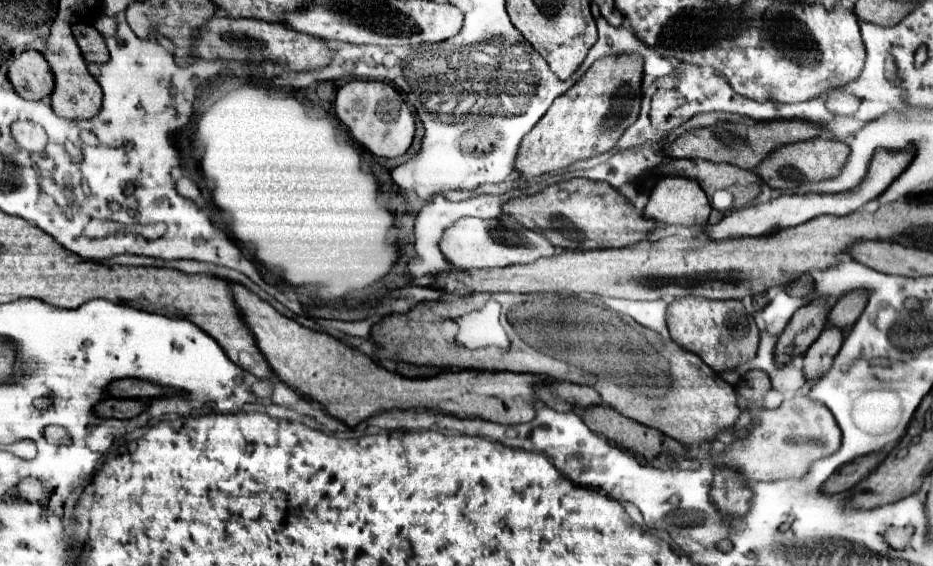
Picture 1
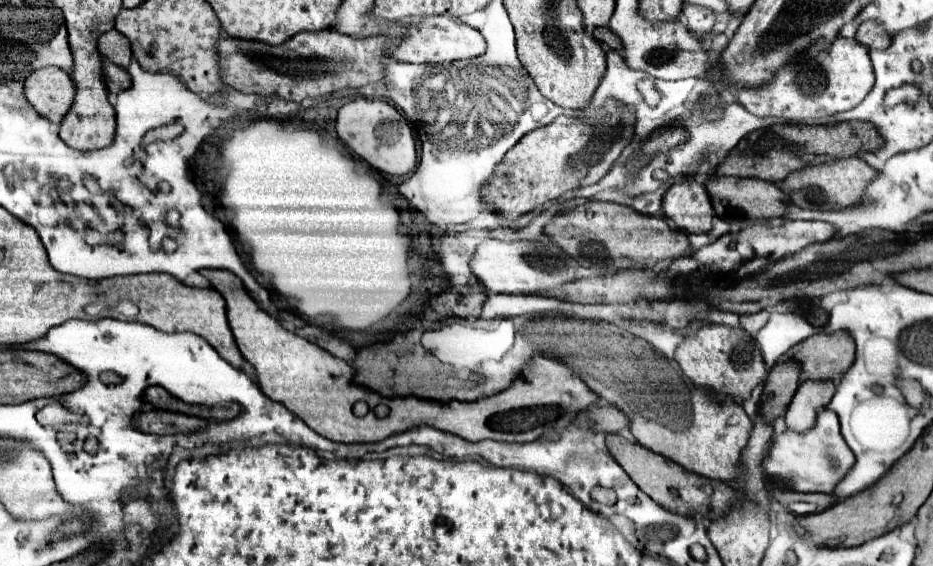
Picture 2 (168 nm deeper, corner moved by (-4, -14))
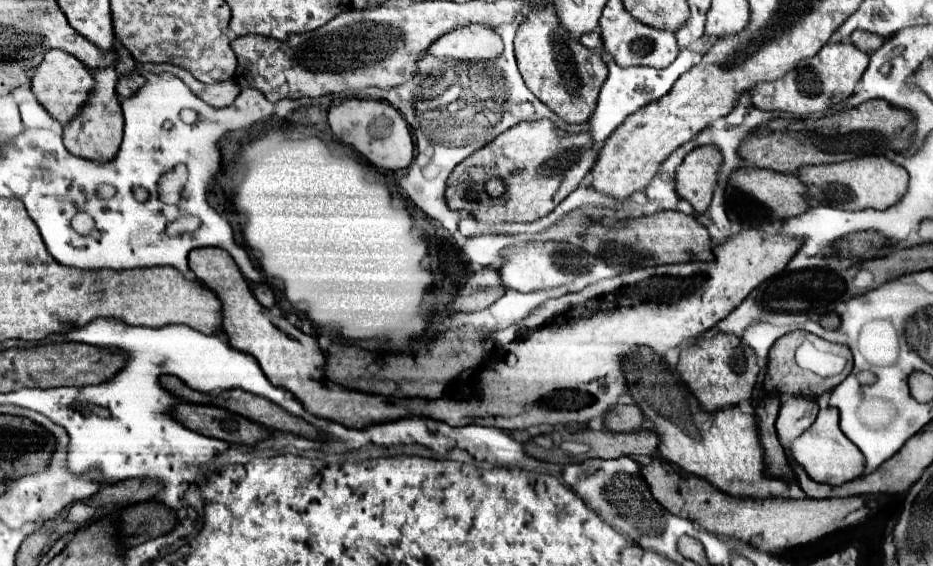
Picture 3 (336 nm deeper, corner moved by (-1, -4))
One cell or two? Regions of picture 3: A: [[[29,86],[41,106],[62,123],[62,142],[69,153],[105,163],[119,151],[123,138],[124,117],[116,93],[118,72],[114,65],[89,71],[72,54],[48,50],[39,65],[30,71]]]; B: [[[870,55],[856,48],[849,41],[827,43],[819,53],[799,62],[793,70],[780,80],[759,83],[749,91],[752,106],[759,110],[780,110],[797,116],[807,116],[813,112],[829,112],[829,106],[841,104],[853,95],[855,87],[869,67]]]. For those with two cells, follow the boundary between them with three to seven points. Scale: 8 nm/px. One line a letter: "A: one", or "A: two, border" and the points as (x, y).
A: two, border (92, 71), (92, 90), (78, 112), (62, 125)
B: one

